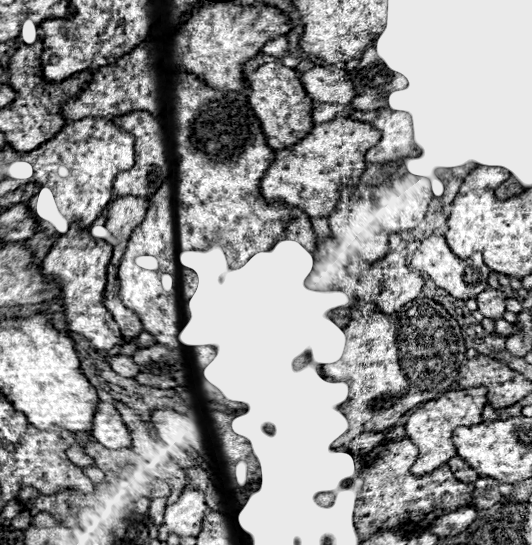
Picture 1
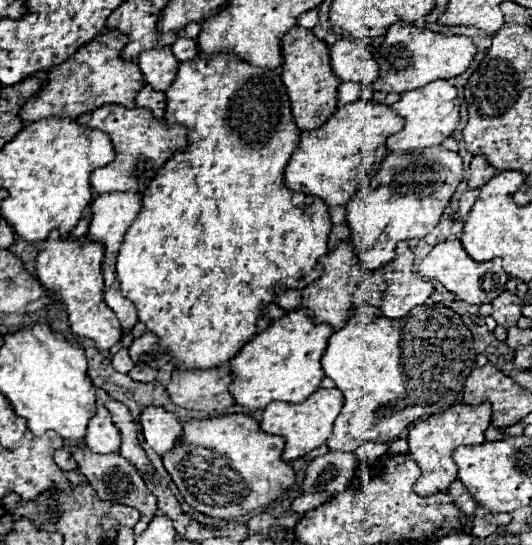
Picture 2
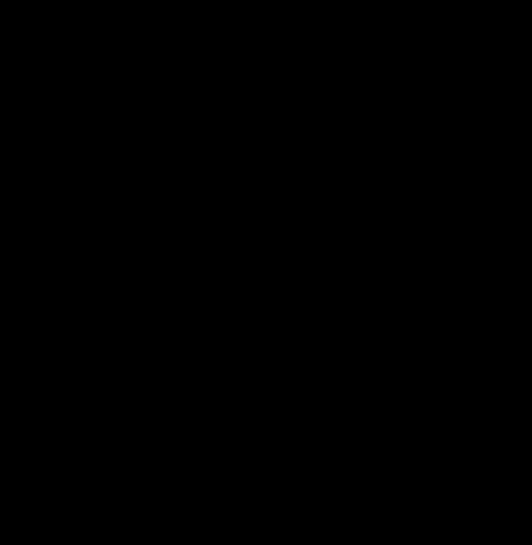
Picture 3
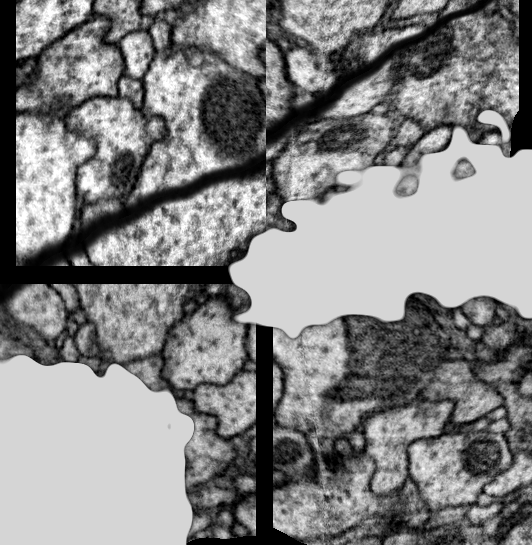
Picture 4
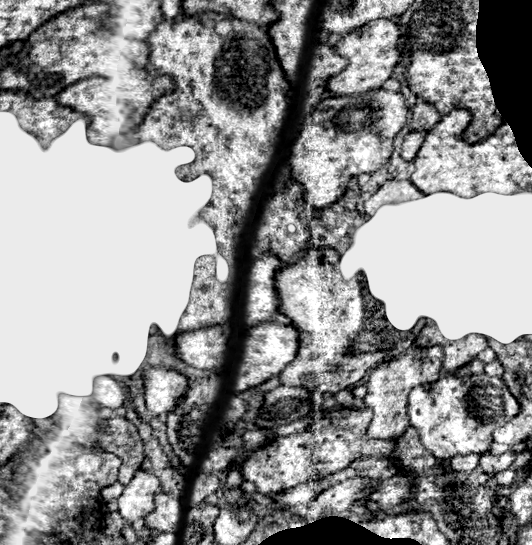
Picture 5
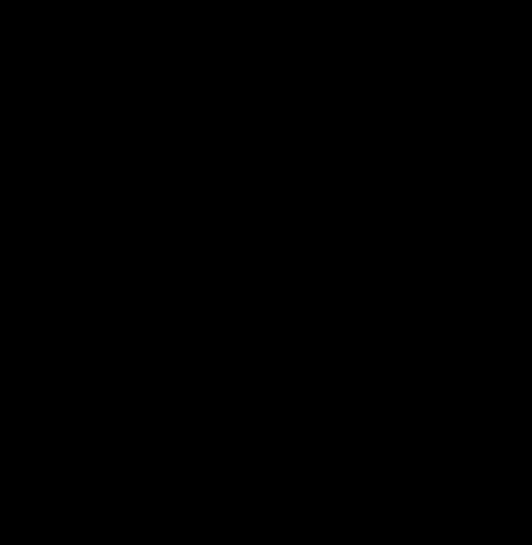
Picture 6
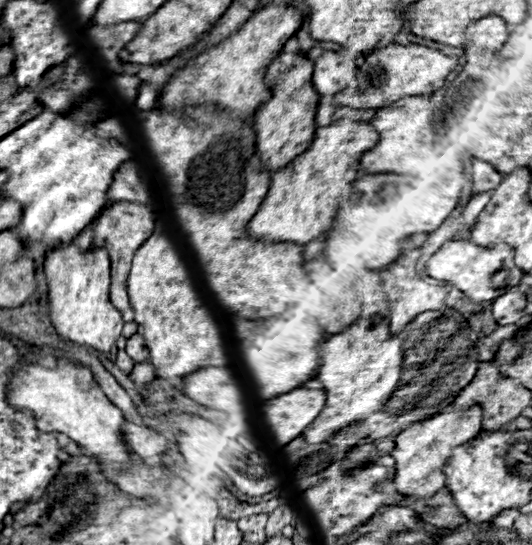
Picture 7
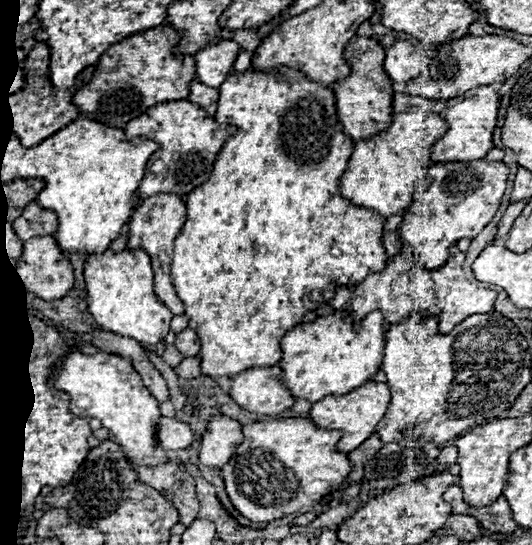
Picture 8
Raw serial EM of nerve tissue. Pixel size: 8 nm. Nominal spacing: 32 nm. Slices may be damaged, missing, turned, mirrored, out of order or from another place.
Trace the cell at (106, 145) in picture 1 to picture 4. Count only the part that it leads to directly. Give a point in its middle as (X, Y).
(32, 166)

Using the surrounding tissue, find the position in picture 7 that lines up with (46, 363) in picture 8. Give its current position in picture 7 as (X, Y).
(6, 380)

